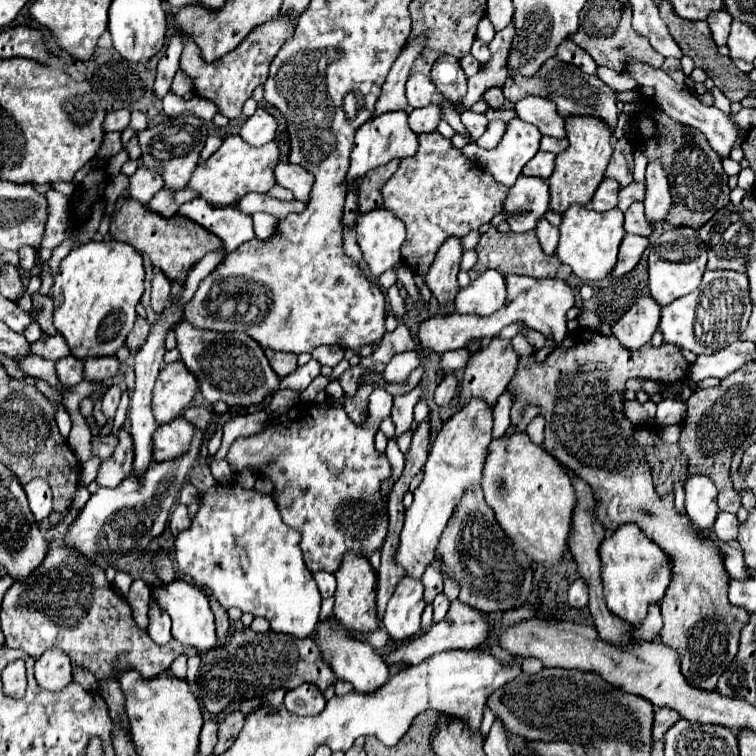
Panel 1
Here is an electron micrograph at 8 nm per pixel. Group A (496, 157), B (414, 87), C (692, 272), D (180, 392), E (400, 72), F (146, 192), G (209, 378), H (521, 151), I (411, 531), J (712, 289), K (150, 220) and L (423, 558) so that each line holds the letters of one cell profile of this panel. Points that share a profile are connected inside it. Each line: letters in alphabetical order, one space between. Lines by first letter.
A H
B
C
D
E
F
G
I L
J
K

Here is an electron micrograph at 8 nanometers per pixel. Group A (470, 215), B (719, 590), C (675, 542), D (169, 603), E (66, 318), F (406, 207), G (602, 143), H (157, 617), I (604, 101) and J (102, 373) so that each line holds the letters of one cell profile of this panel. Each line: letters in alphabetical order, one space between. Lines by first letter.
A F
B C
D
E
G
H
I
J

